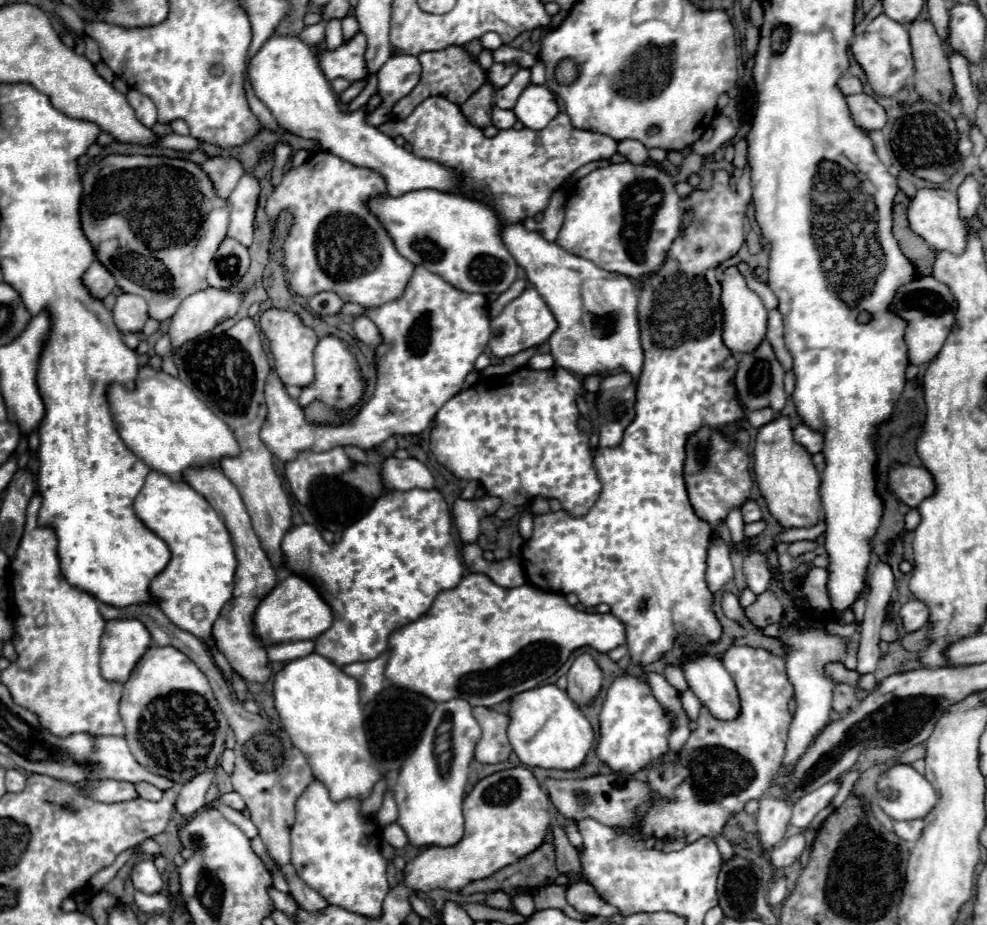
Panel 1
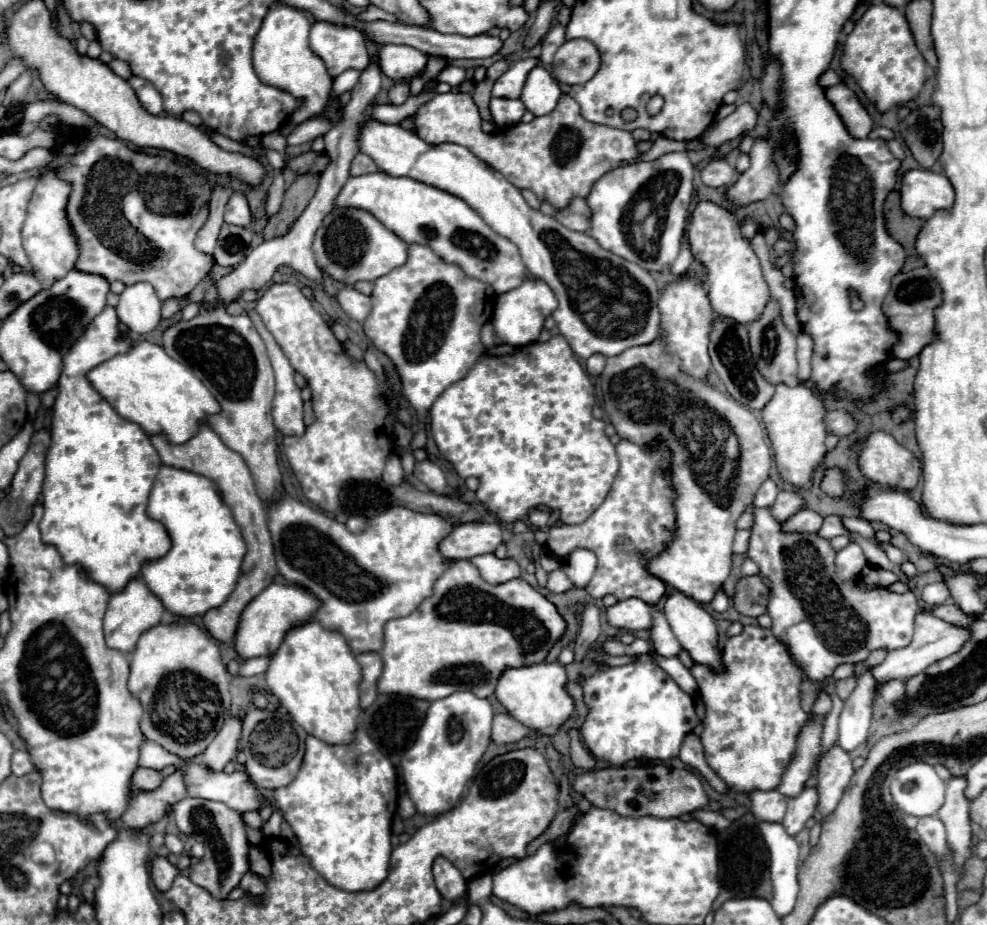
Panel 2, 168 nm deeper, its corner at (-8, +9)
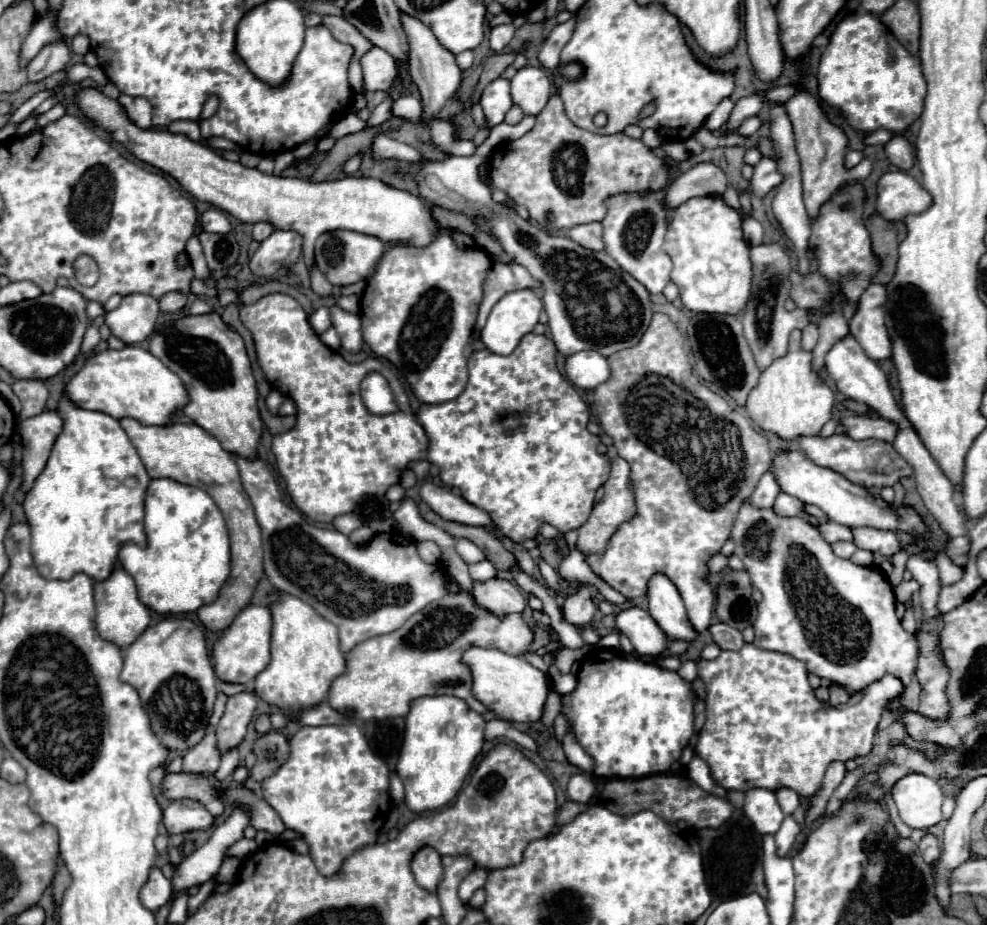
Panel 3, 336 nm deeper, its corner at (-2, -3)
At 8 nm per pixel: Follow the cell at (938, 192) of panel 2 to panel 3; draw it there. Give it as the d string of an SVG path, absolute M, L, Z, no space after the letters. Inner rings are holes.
M886 172L876 182L876 212L886 220L902 220L930 206L930 194L906 172Z

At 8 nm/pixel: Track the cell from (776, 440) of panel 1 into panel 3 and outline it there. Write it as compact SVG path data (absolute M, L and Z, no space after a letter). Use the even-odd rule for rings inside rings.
M802 332L790 334L788 352L762 370L758 384L750 390L746 400L746 414L764 430L776 432L782 438L794 440L800 434L818 434L820 428L832 418L835 393L824 382L822 374L812 366L812 352L806 352L800 344Z

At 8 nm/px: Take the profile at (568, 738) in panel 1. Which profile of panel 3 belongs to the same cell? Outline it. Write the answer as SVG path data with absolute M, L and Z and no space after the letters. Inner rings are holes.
M482 646L468 648L462 654L462 662L470 668L474 698L480 700L488 710L496 712L496 716L500 716L502 720L528 722L528 724L540 720L546 696L550 692L550 684L544 672L540 672L520 656L510 656L498 648L482 648Z

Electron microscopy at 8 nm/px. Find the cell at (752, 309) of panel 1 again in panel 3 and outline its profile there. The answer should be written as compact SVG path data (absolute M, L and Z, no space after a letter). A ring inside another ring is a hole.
M720 196L690 198L680 204L668 220L668 232L662 250L674 262L672 282L678 286L680 300L688 310L706 314L740 314L744 310L752 284L750 246L742 236L742 216L738 214L738 210L730 208Z

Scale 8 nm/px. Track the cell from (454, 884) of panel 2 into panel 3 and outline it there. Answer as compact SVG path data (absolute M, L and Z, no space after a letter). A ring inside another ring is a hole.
M430 846L420 848L412 858L412 872L414 872L416 882L422 888L426 888L428 892L436 892L436 888L438 888L438 884L442 880L440 854Z

